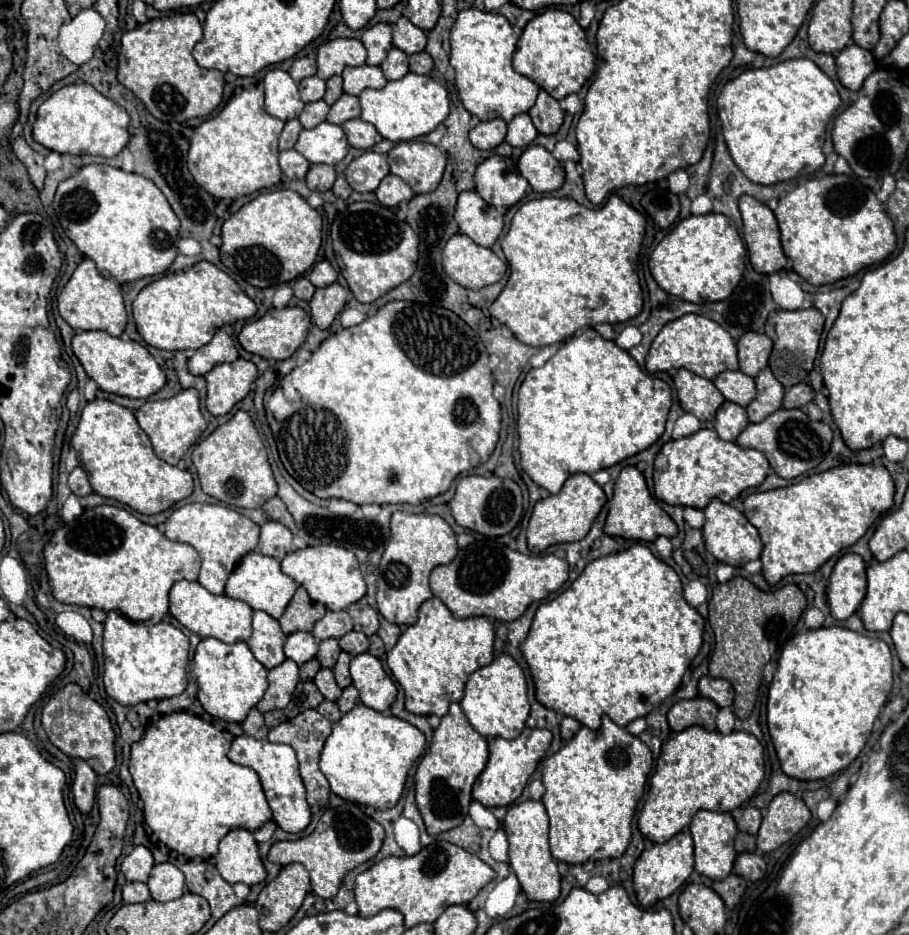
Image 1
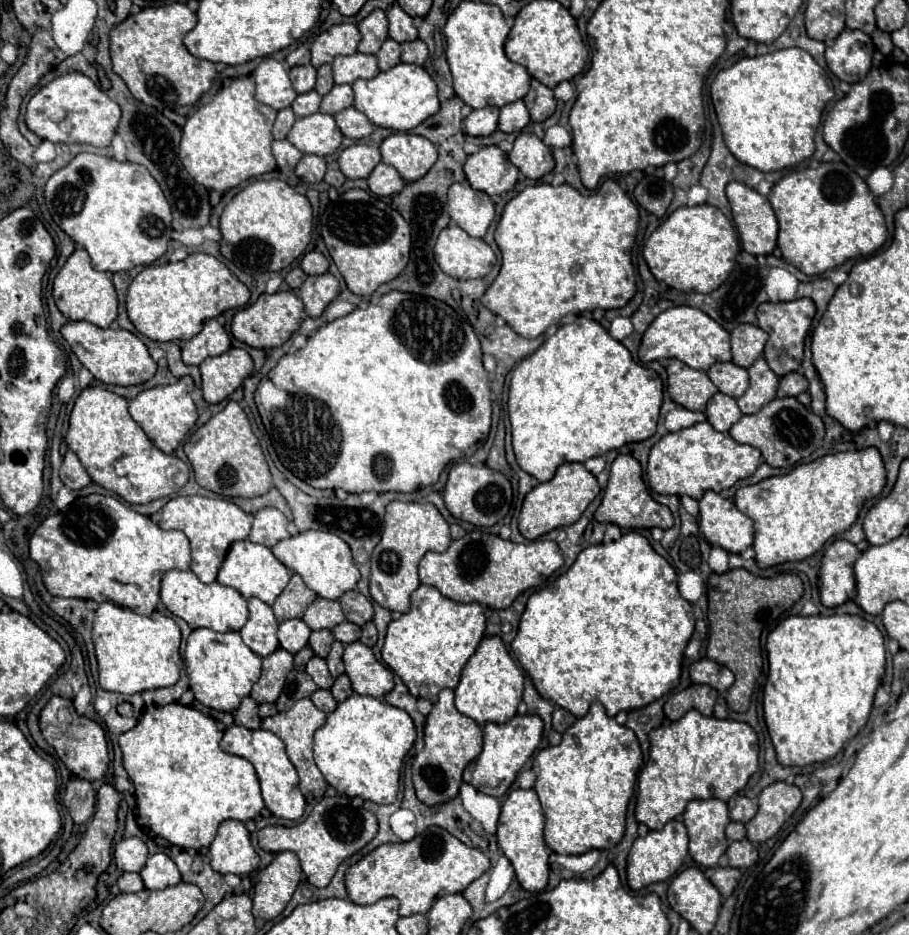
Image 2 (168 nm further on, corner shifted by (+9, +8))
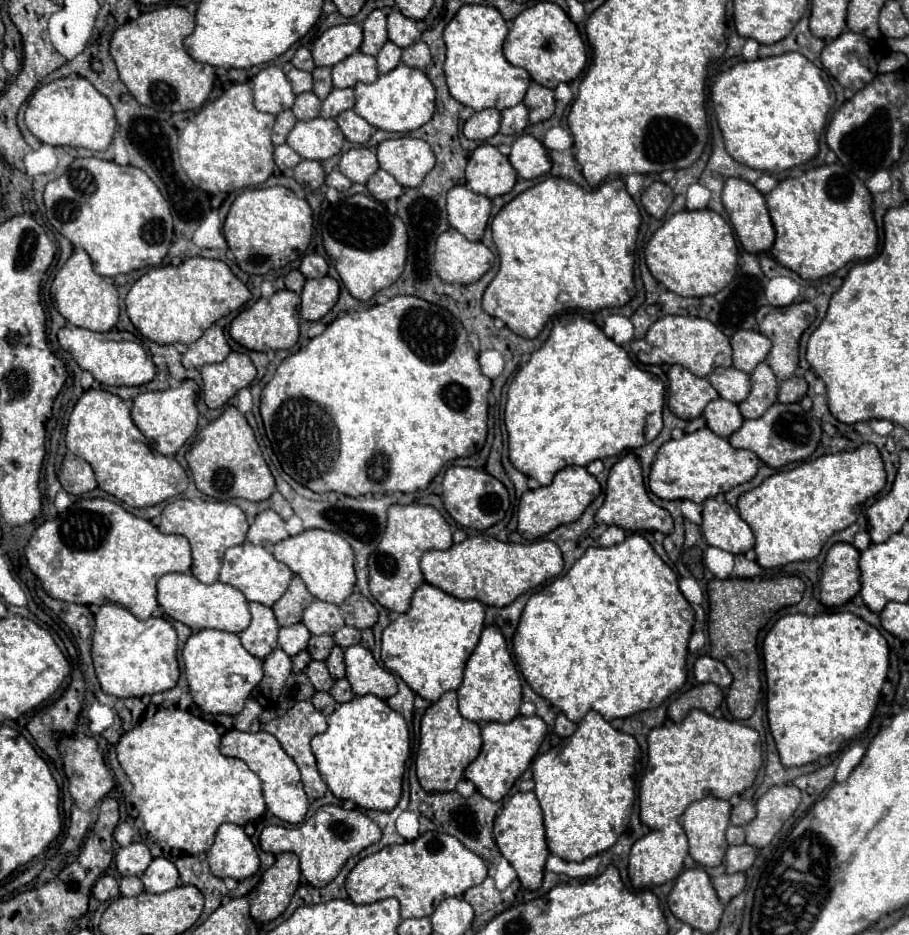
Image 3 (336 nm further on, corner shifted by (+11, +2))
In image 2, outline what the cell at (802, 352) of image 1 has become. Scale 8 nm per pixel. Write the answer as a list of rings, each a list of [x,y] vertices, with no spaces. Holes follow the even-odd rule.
[[[804,297],[788,303],[762,303],[758,307],[758,325],[770,335],[768,343],[764,347],[764,359],[768,367],[778,375],[784,377],[792,371],[796,371],[802,363],[802,353],[804,353],[804,339],[808,335],[808,329],[812,325],[812,317],[816,313],[814,301]]]

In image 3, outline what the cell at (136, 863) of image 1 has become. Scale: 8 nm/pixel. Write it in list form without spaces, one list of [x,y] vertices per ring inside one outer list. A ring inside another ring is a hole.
[[[132,843],[116,853],[116,867],[120,875],[142,875],[150,861],[152,855],[144,843]]]

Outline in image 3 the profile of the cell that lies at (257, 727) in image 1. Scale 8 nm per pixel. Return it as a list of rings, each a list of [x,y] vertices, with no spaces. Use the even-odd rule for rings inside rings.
[[[248,699],[244,709],[234,717],[234,727],[238,731],[248,731],[248,733],[260,731],[260,721],[258,721],[260,713],[262,713],[262,705],[254,699]]]

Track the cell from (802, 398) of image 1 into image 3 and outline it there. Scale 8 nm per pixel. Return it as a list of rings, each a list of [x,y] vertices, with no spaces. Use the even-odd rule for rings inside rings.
[[[794,377],[788,381],[780,383],[780,391],[778,391],[778,401],[780,403],[796,403],[800,401],[804,395],[808,393],[808,383],[804,377]]]

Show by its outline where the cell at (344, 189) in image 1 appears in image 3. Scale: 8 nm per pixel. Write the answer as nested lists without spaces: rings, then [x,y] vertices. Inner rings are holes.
[[[332,169],[332,173],[326,175],[326,185],[334,187],[336,191],[348,191],[350,185],[352,185],[352,181],[346,175],[342,175],[338,169]]]

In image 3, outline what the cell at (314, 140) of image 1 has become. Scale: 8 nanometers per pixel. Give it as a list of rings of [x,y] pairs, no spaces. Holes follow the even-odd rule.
[[[316,117],[298,121],[286,141],[302,159],[324,161],[334,157],[344,143],[344,135],[334,119]]]

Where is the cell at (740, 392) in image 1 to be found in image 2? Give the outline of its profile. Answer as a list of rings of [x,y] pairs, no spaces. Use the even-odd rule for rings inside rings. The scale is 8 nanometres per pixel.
[[[714,363],[708,369],[708,377],[718,387],[718,391],[734,399],[738,399],[748,389],[748,371],[734,363]]]

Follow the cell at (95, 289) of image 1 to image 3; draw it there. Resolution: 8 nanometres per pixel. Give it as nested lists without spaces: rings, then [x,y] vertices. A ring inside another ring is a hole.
[[[76,249],[58,275],[52,281],[54,291],[54,307],[60,315],[76,327],[92,329],[92,331],[110,331],[118,323],[120,307],[116,287],[106,283],[104,277],[92,271],[92,261],[84,249]]]

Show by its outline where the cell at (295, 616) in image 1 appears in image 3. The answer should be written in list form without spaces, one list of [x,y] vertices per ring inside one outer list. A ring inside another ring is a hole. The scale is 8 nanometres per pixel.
[[[294,575],[288,591],[272,605],[272,611],[276,613],[278,623],[280,623],[282,627],[286,627],[286,625],[300,623],[304,609],[306,609],[312,601],[314,601],[314,597],[308,593],[308,589],[304,587],[302,579],[300,579],[298,575]]]

